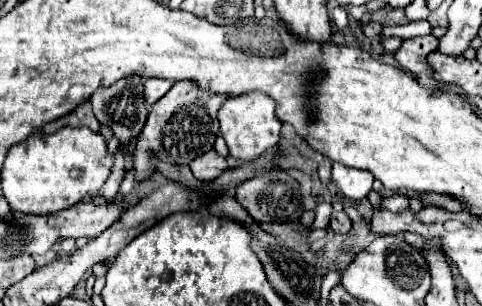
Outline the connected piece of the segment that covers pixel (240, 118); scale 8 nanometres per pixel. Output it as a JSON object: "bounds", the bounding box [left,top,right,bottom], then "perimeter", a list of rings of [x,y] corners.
{"bounds":[218,91,282,163],"perimeter":[[[248,91],[242,95],[228,97],[218,111],[218,121],[220,121],[220,133],[230,149],[230,157],[242,163],[254,161],[264,151],[276,147],[280,139],[282,123],[274,113],[274,101],[260,91]]]}

